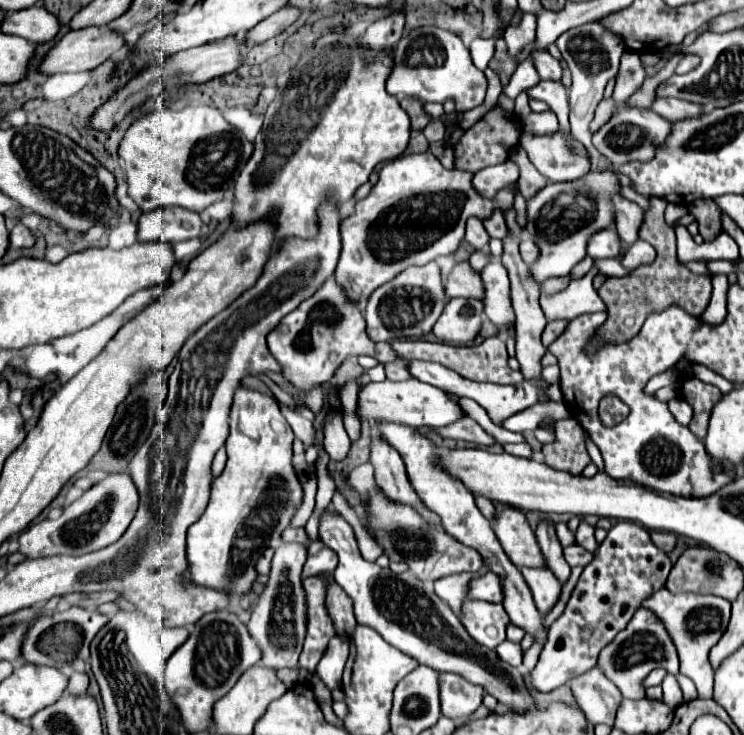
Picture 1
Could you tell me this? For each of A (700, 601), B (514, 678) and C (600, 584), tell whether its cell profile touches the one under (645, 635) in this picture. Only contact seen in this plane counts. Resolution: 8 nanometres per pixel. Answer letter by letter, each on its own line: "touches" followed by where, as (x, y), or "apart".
A: touches (666, 632)
B: apart
C: touches (615, 636)

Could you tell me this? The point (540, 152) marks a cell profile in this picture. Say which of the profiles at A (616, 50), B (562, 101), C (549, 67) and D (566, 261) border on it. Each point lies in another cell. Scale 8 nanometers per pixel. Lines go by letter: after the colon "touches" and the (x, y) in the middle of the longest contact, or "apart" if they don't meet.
A: touches (580, 142)
B: touches (564, 135)
C: apart
D: touches (573, 180)

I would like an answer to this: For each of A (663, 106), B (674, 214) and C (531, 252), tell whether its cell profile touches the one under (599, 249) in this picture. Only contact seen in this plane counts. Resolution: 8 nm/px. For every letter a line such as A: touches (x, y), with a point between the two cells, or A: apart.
A: apart
B: apart
C: apart

